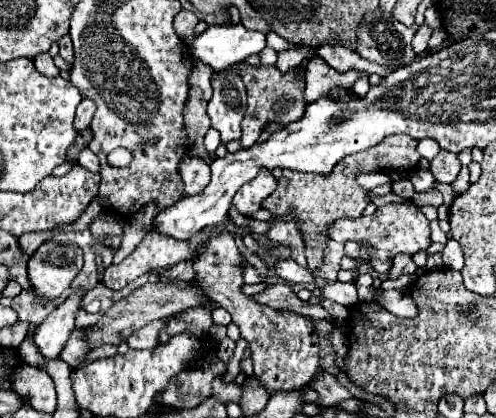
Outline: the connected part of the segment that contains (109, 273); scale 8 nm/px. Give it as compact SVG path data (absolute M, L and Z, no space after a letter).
M147 232L141 244L119 264L109 266L103 274L103 284L111 290L123 290L135 278L175 266L177 262L193 260L197 256L197 246L189 242L181 242L159 232Z

